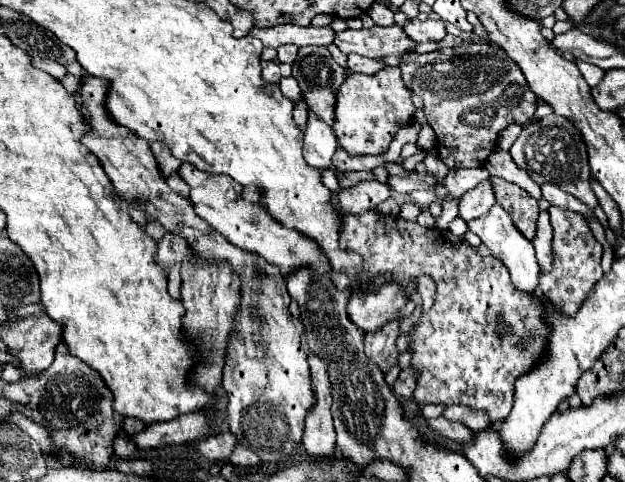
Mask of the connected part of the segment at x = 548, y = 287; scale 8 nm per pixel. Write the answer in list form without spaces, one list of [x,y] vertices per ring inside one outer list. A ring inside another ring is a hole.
[[[558,206],[548,208],[550,222],[552,222],[552,248],[554,248],[554,268],[550,272],[540,270],[538,288],[542,288],[542,294],[562,312],[564,316],[574,316],[582,302],[586,300],[592,286],[602,278],[600,258],[602,258],[602,244],[592,236],[586,220],[578,212],[562,210]]]

